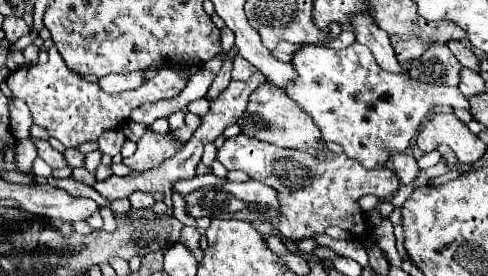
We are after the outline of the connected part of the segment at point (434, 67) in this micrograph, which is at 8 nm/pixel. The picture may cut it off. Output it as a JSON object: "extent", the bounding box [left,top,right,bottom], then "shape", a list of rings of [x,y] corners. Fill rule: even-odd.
{"extent":[410,43,462,85],"shape":[[[430,43],[428,49],[414,61],[410,61],[410,75],[436,85],[458,85],[462,65],[446,45]]]}

